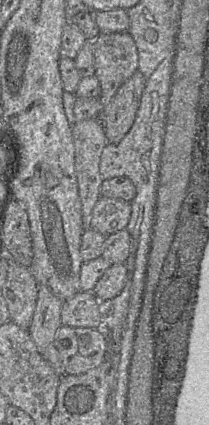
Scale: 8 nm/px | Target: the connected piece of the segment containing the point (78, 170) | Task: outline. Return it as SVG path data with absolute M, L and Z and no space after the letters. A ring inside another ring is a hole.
M100 118L77 121L72 126L75 148L75 173L81 210L87 228L94 206L101 197L100 160L107 144L104 126Z

